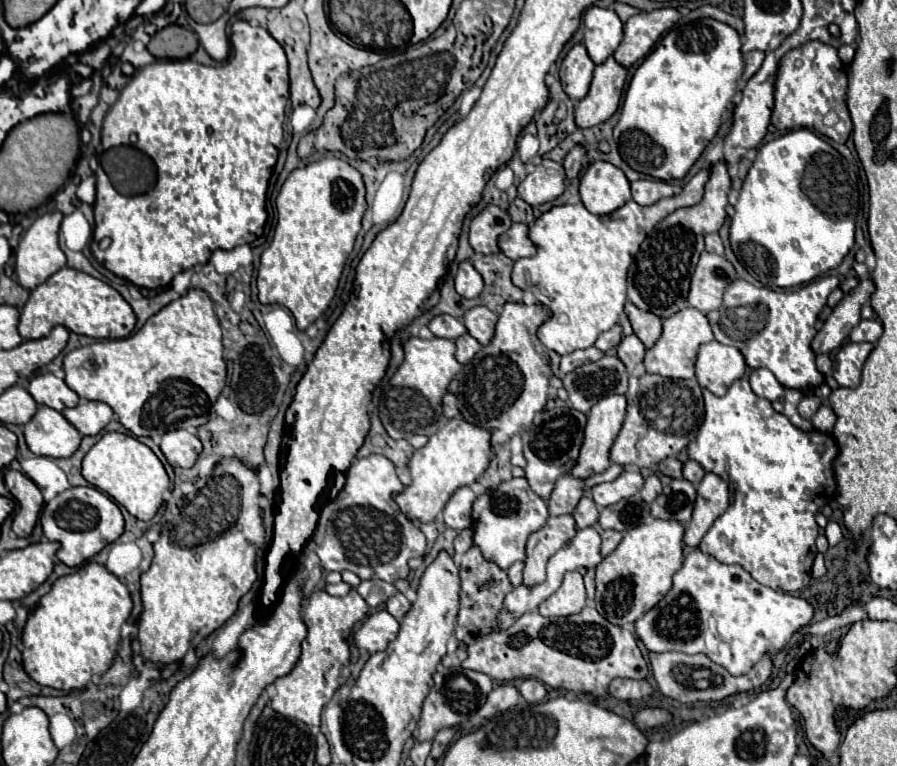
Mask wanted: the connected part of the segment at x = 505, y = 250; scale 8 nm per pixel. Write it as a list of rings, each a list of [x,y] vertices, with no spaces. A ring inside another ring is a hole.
[[[513,223],[511,229],[505,231],[497,239],[497,245],[499,245],[499,251],[513,261],[535,255],[535,247],[531,245],[531,241],[527,237],[527,225],[523,225],[523,223]]]

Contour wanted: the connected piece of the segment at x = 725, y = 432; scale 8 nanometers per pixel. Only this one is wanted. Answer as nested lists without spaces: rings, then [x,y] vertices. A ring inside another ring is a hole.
[[[743,377],[743,379],[737,379],[723,397],[715,397],[711,391],[703,391],[703,399],[705,399],[705,419],[703,419],[703,425],[699,429],[699,435],[695,441],[691,441],[687,445],[687,453],[689,453],[689,459],[691,461],[697,461],[707,473],[715,473],[719,475],[723,481],[729,481],[733,485],[733,497],[731,497],[731,503],[727,507],[727,511],[715,519],[715,523],[711,525],[711,529],[705,533],[705,537],[701,539],[699,543],[699,549],[711,557],[715,557],[717,561],[721,563],[735,563],[735,565],[741,565],[747,573],[751,573],[751,577],[755,581],[759,581],[761,585],[767,585],[771,589],[781,589],[785,593],[797,593],[801,589],[805,589],[811,581],[811,567],[813,567],[813,559],[817,555],[817,547],[815,547],[815,539],[819,537],[819,525],[815,521],[815,515],[829,503],[837,497],[837,481],[835,481],[835,471],[833,471],[833,465],[835,465],[835,459],[837,459],[837,453],[839,453],[839,447],[835,443],[835,439],[827,433],[821,433],[817,429],[813,431],[801,431],[797,429],[785,415],[777,413],[773,407],[771,407],[771,401],[767,399],[761,399],[757,397],[751,387],[749,387],[749,381]]]

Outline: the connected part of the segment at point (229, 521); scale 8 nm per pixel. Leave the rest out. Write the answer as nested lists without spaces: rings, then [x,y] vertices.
[[[237,459],[213,461],[211,469],[201,461],[197,461],[193,469],[175,467],[173,493],[163,513],[165,527],[159,541],[153,543],[155,557],[151,567],[141,575],[143,613],[139,619],[137,639],[145,661],[153,661],[159,667],[179,663],[191,647],[211,635],[237,611],[239,599],[257,579],[255,551],[265,539],[259,497],[257,471],[241,465]]]

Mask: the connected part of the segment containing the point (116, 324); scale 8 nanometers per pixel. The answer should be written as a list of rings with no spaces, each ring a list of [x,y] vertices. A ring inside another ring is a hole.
[[[71,267],[59,269],[45,283],[31,291],[29,301],[21,309],[19,333],[23,339],[41,339],[55,327],[63,325],[77,335],[95,339],[121,339],[135,327],[135,313],[129,303],[107,283]]]

